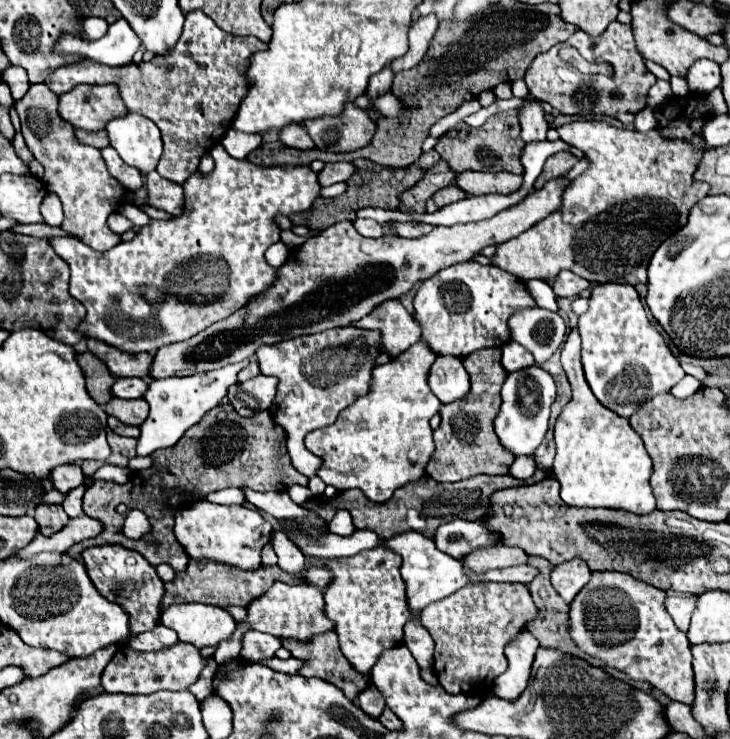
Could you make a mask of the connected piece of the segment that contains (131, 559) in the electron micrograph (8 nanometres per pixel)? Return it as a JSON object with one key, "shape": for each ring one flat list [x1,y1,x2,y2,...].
{"shape":[[122,545,88,547,82,551,82,561,98,593,112,603,120,603,120,607,130,613,130,639,138,633,152,631,158,625,158,607,164,595,164,583,156,575,156,569,138,551,124,549]]}

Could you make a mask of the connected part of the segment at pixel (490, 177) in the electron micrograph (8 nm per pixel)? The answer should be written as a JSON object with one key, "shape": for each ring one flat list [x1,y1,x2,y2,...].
{"shape":[[462,171,456,175,456,185,470,195,488,195,488,193,512,193,520,187,522,177,512,173,482,173,482,171]]}

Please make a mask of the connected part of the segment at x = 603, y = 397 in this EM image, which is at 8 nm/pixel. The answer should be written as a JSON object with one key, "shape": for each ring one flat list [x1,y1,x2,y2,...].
{"shape":[[604,283,594,287,590,295,590,309,588,313,580,315,578,329,582,335,582,365,586,381,594,397,620,417,630,417,646,399,652,399,658,393,668,393,684,377,684,369,668,349,658,329,648,321,640,295,632,285]]}

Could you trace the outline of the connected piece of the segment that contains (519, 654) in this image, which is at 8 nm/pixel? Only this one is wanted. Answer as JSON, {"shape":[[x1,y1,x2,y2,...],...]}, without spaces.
{"shape":[[522,629,506,645,506,657,508,657,510,665,508,665,506,673,502,673,498,679,494,679,494,693,498,697,516,699,526,689,536,649,538,649,538,641,526,629]]}

